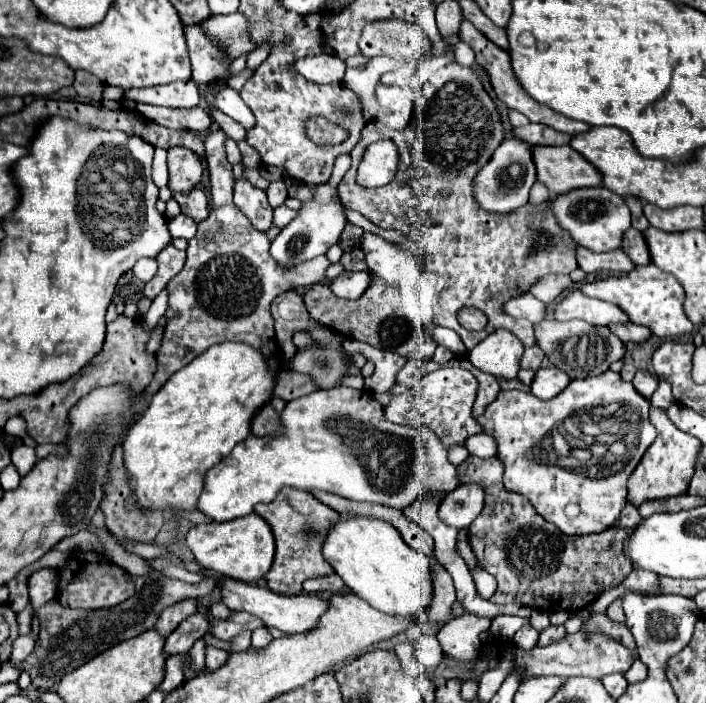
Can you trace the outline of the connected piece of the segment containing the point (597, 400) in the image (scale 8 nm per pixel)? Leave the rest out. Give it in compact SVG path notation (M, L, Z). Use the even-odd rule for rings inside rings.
M606 370L598 376L588 376L580 380L572 380L560 396L544 402L530 392L520 390L500 390L496 402L490 402L476 422L482 426L484 434L490 434L496 440L498 458L504 464L504 486L512 492L518 492L530 500L540 516L552 522L566 536L584 536L592 532L602 532L614 528L622 508L626 506L626 480L640 462L646 448L656 438L656 428L650 422L650 402L638 394L632 382L620 378L618 372ZM580 416L582 426L596 424L604 428L608 434L624 436L616 440L628 438L628 448L632 450L632 458L624 466L624 470L606 476L606 478L590 478L576 472L566 472L560 466L552 466L540 460L542 440L552 432L554 424L564 422L566 418Z

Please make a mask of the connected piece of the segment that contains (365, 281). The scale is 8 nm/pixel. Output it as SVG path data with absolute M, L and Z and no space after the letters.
M344 272L330 282L330 288L340 298L356 300L364 294L364 290L368 290L370 280L372 280L370 272Z

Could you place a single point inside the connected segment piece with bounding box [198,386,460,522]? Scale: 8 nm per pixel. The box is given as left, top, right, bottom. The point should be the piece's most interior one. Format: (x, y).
(409, 462)

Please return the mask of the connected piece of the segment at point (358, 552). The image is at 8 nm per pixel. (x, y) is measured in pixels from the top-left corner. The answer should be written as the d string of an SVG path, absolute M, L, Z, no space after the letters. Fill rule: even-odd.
M338 514L338 520L330 526L322 544L322 554L344 584L370 606L386 614L416 614L420 622L426 622L426 610L434 592L428 574L428 558L412 550L392 524L376 518Z

